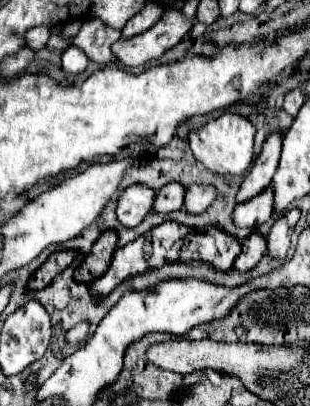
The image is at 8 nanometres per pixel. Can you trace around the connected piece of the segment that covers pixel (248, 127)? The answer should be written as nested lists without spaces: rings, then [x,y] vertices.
[[[225,113],[203,125],[199,131],[189,133],[189,145],[195,159],[217,175],[245,173],[253,159],[253,139],[255,139],[255,125],[237,113]]]

